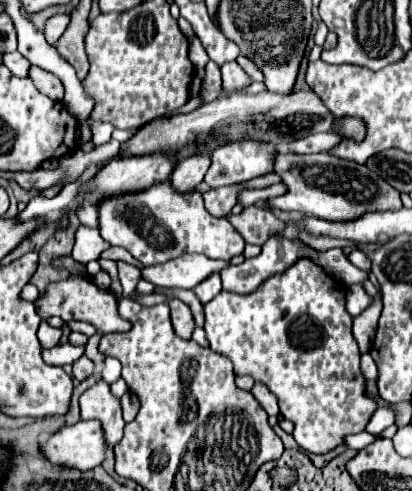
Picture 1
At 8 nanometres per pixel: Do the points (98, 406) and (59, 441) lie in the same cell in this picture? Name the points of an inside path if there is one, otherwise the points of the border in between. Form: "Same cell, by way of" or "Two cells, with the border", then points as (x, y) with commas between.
Two cells, with the border (80, 421), (100, 421), (104, 442), (107, 444), (107, 451), (109, 453)

